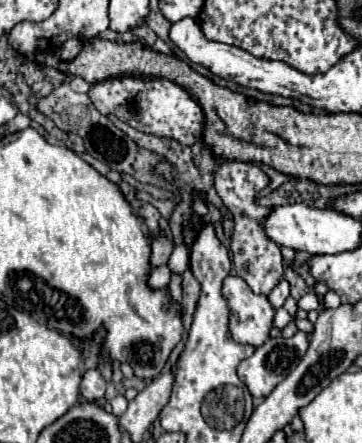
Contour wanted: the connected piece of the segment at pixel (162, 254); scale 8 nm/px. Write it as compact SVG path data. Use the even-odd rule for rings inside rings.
M150 234L152 238L152 266L160 266L160 264L166 264L170 254L172 254L172 244L166 240L166 236L154 236Z

